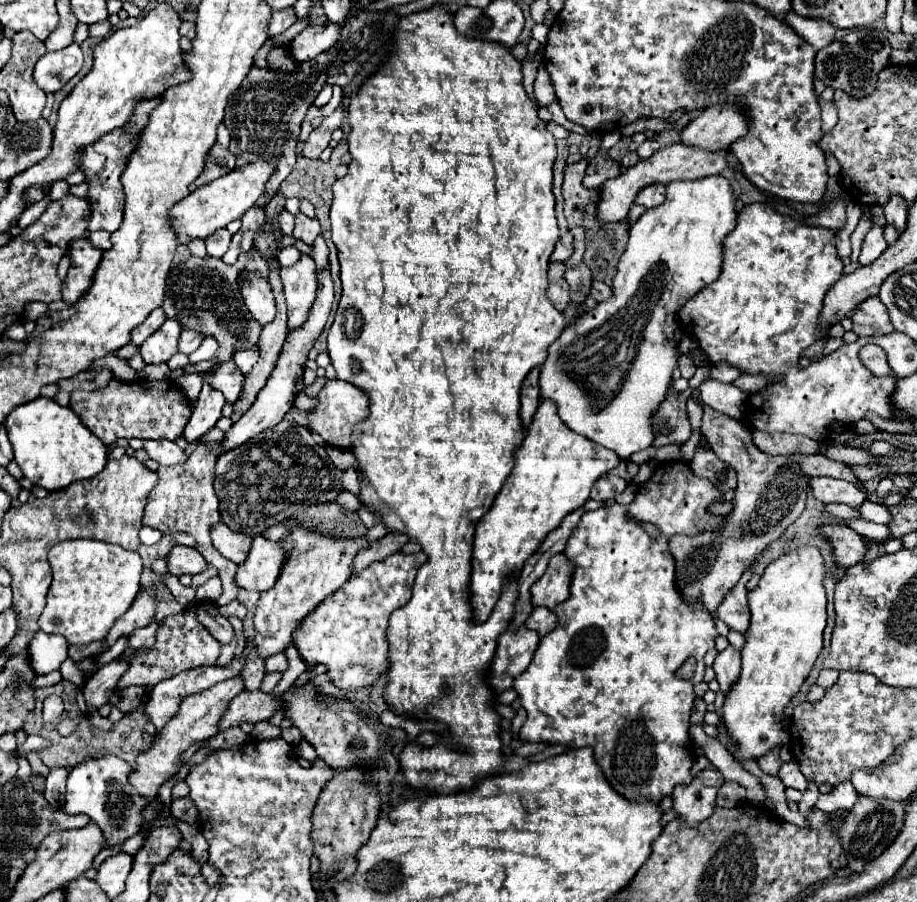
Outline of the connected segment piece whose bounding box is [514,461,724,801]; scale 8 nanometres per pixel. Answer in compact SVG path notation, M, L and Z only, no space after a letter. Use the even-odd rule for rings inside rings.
M676 461L676 463L662 463L660 467L656 467L652 477L646 483L640 485L638 495L630 505L614 503L612 507L586 511L582 515L580 523L576 525L576 529L572 531L572 535L568 539L568 545L564 549L566 557L576 565L576 569L574 569L574 577L572 577L572 585L570 585L570 597L554 609L554 613L558 615L560 625L552 633L548 633L540 639L540 645L538 645L534 657L532 657L532 663L514 681L514 689L518 691L522 707L528 711L528 719L520 729L520 737L524 741L548 741L548 743L562 743L562 745L568 745L568 747L592 747L596 763L602 767L602 771L608 777L608 781L612 783L612 787L620 795L624 795L632 801L638 801L640 797L650 797L654 801L660 801L664 795L670 795L676 785L692 781L690 767L694 763L694 753L692 753L692 743L690 743L690 737L688 737L690 711L692 711L692 705L694 705L694 699L696 699L692 687L696 683L704 681L704 669L706 669L704 667L704 655L710 649L716 649L714 641L716 641L718 633L714 629L716 625L714 625L710 613L704 609L704 605L700 605L700 601L684 601L684 597L680 597L680 591L676 589L676 563L674 563L674 557L668 551L668 539L676 533L694 537L694 535L700 535L700 533L706 533L706 531L720 529L722 523L724 523L724 515L712 515L708 509L710 509L710 505L720 503L722 497L724 497L724 493L718 491L716 485L712 485L712 481L694 475L694 471L686 463ZM624 515L632 515L634 521L626 521ZM640 521L656 525L660 529L658 539L650 539L650 535L638 525ZM688 657L696 659L696 673L694 673L692 681L682 681L680 677L676 677L676 669L682 667L682 663Z

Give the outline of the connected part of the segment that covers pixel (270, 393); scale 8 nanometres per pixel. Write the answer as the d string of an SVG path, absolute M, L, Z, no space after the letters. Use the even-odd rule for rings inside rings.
M326 267L326 269L322 269L322 271L318 273L316 301L312 303L312 309L310 309L310 313L308 313L308 321L304 321L304 325L300 325L300 329L292 329L292 333L286 335L284 347L282 347L282 351L280 351L280 359L278 359L276 369L274 369L274 373L270 375L268 383L266 383L264 389L258 393L254 405L252 405L252 407L230 427L230 431L224 435L224 443L222 443L224 451L234 449L234 447L238 447L238 445L242 445L242 443L252 441L256 435L260 435L260 431L270 429L270 427L274 427L276 423L280 423L280 421L284 419L284 415L288 413L288 409L292 409L298 379L302 377L302 373L304 373L304 369L306 369L308 353L312 351L314 341L318 339L318 335L322 333L322 329L324 329L324 325L326 325L326 319L328 319L332 301L334 301L334 289L332 289L332 279L330 279L330 267Z

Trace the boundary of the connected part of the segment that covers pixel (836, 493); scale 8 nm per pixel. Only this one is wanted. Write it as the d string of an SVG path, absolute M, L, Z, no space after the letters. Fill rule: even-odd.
M816 477L810 479L810 487L814 489L814 497L822 503L846 503L850 507L860 507L866 501L866 493L858 485L848 481Z

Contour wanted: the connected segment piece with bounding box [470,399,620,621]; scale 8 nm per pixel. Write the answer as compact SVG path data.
M548 399L540 401L522 445L514 449L512 473L492 509L476 525L470 591L476 621L484 621L492 613L504 577L510 571L522 569L542 539L556 529L570 511L584 505L596 479L610 473L618 463L620 457L614 451L568 429L556 411L556 403Z

